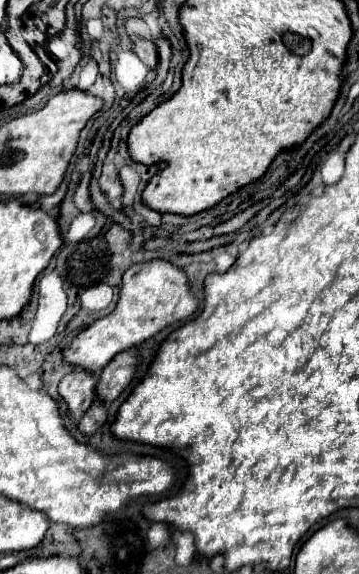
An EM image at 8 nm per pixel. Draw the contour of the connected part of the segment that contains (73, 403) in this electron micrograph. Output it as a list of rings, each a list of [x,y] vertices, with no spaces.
[[[75,369],[73,373],[65,375],[59,383],[59,395],[67,403],[67,413],[71,419],[81,419],[83,413],[93,405],[97,399],[95,395],[95,377],[83,369]]]

